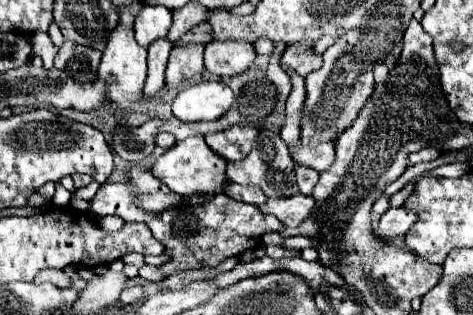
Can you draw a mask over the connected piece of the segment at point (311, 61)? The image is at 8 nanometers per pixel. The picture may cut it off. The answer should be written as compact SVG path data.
M291 46L283 54L283 62L291 66L299 76L307 76L309 72L317 70L323 62L321 56L313 54L313 46Z

